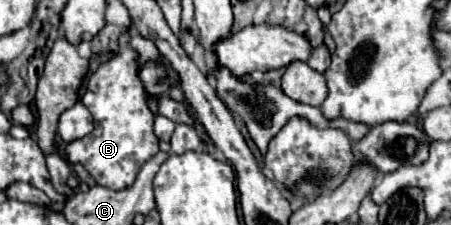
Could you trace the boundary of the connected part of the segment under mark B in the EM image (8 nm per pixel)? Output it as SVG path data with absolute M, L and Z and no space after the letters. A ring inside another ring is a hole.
M128 32L120 36L118 50L110 60L100 64L86 84L82 104L94 116L94 130L84 138L66 144L62 152L70 164L80 162L100 186L112 190L132 186L142 164L158 152L158 138L152 130L154 114L146 104L146 94L138 78L140 66L136 64L136 54L128 46L128 40Z

